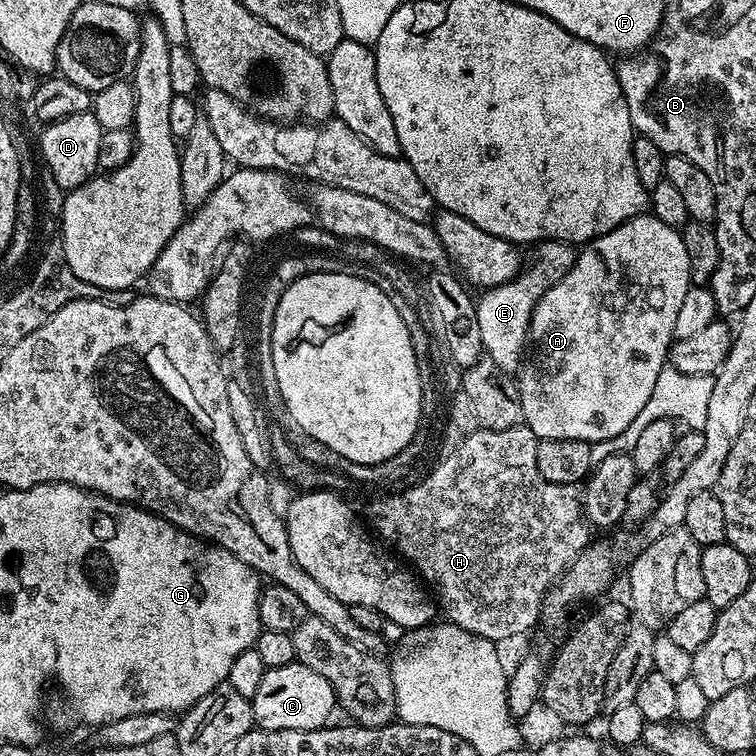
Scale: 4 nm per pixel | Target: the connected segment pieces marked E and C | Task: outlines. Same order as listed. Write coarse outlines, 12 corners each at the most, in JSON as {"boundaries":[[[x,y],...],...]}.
{"boundaries":[[[545,240],[540,257],[476,300],[487,359],[521,367],[532,312],[576,264]],[[269,668],[252,701],[257,729],[314,730],[337,711],[326,678]]]}

